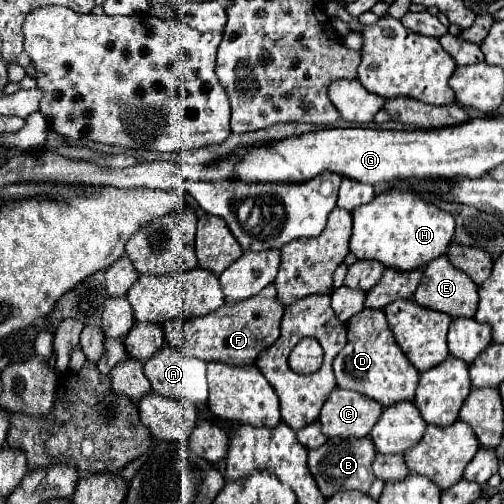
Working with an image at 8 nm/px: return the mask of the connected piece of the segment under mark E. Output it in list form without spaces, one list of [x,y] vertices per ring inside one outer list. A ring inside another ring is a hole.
[[[443,254],[443,258],[435,258],[435,262],[427,264],[423,278],[421,278],[421,284],[419,284],[413,298],[419,306],[427,306],[427,308],[433,308],[433,310],[447,312],[453,318],[459,318],[459,316],[473,318],[475,310],[477,310],[477,302],[479,302],[477,290],[479,290],[479,286],[473,284],[471,278],[465,272],[461,272],[459,268],[455,268],[451,264],[451,260]]]

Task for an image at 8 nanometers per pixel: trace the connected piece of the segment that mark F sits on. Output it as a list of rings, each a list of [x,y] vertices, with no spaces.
[[[275,284],[265,286],[255,298],[247,298],[243,302],[225,302],[219,310],[195,316],[183,322],[183,326],[173,326],[173,322],[165,322],[165,340],[179,348],[185,356],[195,356],[201,360],[217,360],[227,364],[253,364],[257,354],[267,346],[275,344],[279,338],[279,324],[283,318],[283,304],[277,302]]]

